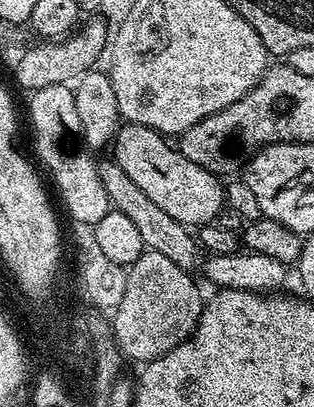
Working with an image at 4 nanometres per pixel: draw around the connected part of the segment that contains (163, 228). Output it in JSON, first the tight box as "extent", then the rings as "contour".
{"extent":[97,159,204,273],"contour":[[[99,159],[97,166],[100,182],[104,182],[104,190],[110,199],[111,209],[124,214],[135,224],[140,238],[144,238],[147,250],[164,254],[164,258],[176,262],[176,266],[180,266],[185,272],[193,273],[194,267],[197,269],[204,260],[204,252],[195,233],[187,225],[176,222],[176,218],[169,216],[165,210],[160,210],[160,206],[156,206],[156,202],[152,202],[152,198],[148,198],[148,194],[144,194],[144,190],[140,190],[140,186],[136,186],[136,182],[132,182],[132,178],[128,178],[128,174],[124,174],[118,164],[106,160]]]}

